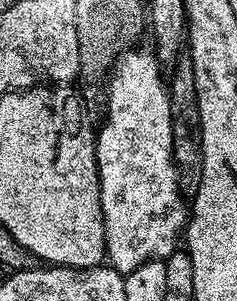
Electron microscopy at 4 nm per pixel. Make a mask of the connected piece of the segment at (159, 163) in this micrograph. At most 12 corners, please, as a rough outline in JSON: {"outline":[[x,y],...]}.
{"outline":[[151,49],[113,63],[94,134],[107,265],[169,258],[190,217]]}

